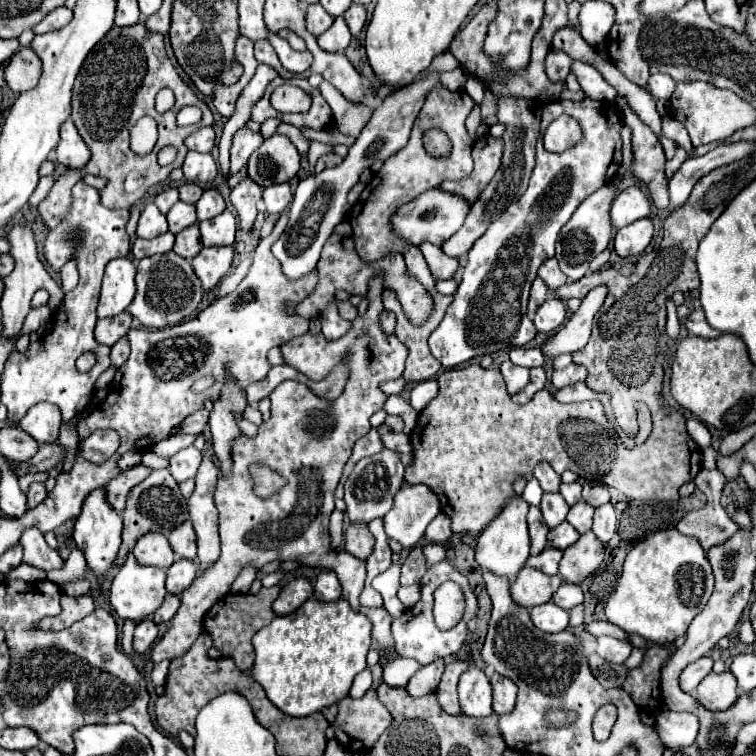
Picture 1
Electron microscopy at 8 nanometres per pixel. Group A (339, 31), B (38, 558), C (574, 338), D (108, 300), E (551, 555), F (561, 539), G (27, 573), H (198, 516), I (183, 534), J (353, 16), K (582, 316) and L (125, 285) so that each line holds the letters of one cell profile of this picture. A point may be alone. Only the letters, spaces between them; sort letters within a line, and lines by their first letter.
A
B
C K
D L
E
F
G
H
I
J

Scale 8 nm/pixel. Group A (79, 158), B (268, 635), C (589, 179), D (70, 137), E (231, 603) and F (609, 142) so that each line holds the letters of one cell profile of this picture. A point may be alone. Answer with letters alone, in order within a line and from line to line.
A D
B
C F
E

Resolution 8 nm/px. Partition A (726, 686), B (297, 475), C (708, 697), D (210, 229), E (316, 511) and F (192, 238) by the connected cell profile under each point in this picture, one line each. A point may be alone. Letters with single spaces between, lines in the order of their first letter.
A C
B E
D
F

